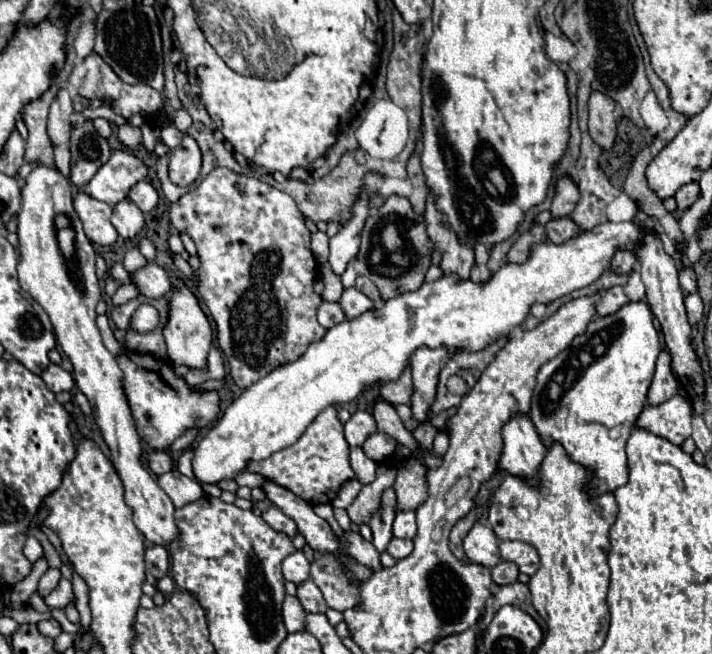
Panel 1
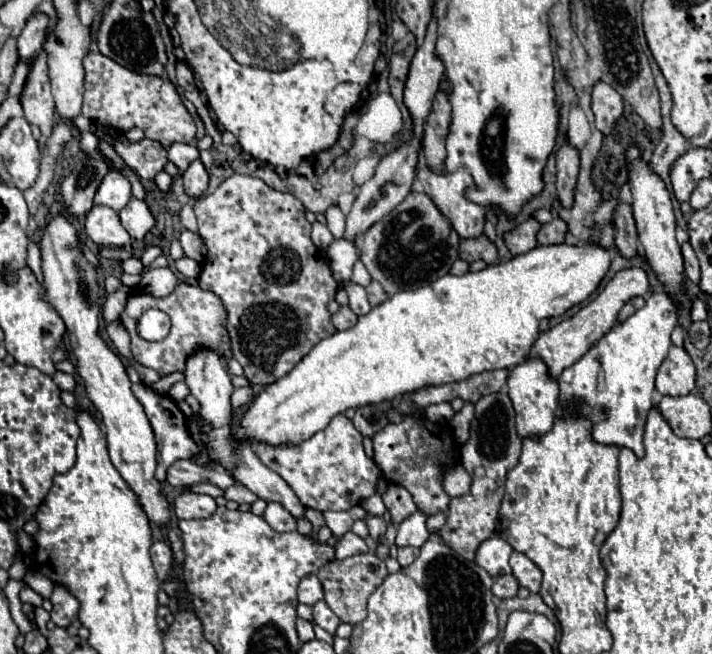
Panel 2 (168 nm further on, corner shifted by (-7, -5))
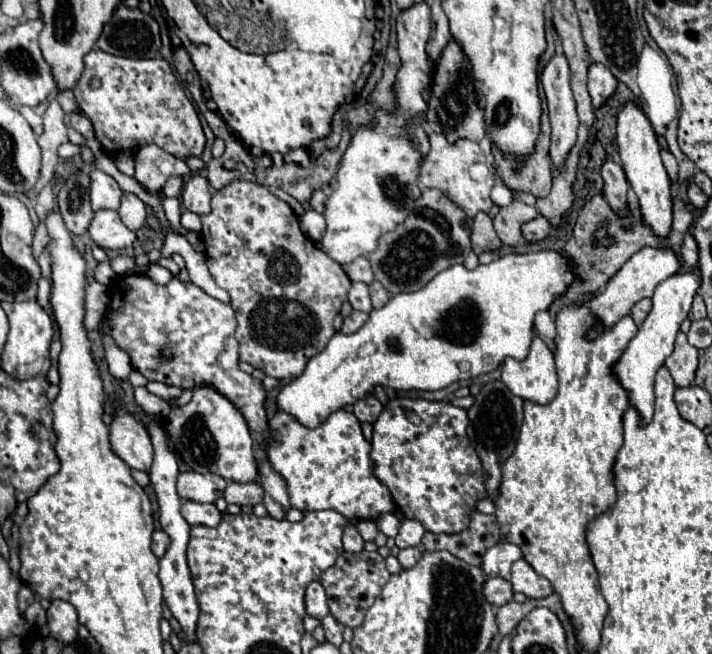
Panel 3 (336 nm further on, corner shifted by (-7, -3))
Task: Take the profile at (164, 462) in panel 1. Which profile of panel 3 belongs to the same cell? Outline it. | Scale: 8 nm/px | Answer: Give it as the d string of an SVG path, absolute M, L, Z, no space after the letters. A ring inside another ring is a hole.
M194 470L178 476L178 494L194 502L216 502L226 488L226 480L218 474L200 474Z

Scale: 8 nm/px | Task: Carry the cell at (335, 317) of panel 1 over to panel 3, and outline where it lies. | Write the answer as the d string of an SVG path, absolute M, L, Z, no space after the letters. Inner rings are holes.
M352 312L350 316L346 316L344 318L344 324L342 324L342 332L344 334L352 334L352 332L356 332L358 328L362 328L362 324L368 320L368 314L366 312Z

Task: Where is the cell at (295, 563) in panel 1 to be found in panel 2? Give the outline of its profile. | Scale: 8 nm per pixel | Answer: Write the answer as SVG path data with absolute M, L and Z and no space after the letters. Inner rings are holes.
M310 574L306 578L300 580L300 586L298 586L298 600L302 604L308 604L308 606L314 606L314 602L322 600L324 598L324 592L322 592L322 584L320 580Z

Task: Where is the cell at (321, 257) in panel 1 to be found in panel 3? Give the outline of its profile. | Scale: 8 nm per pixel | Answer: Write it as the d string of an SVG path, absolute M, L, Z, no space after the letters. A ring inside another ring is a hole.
M308 208L306 214L300 216L300 228L302 228L302 232L308 238L312 238L312 240L318 242L324 236L324 232L326 232L326 220L324 220L322 214L318 214L316 210Z

